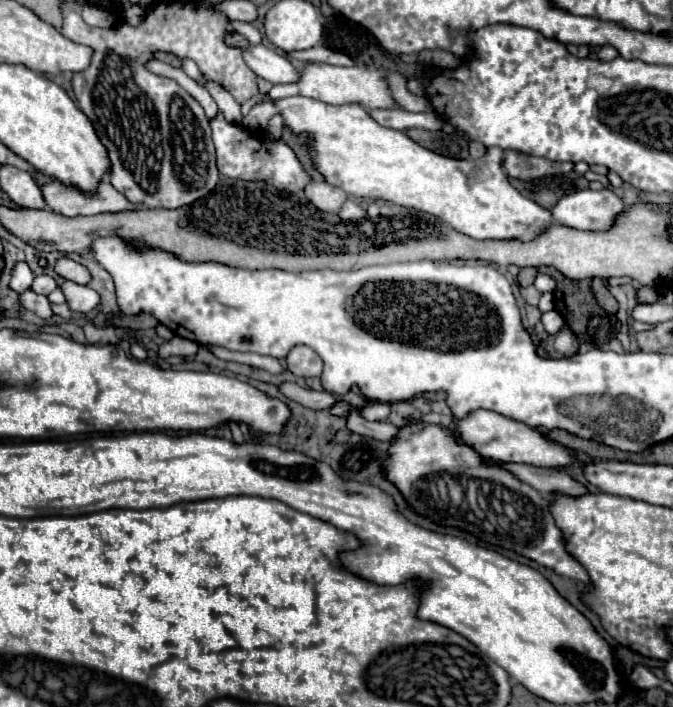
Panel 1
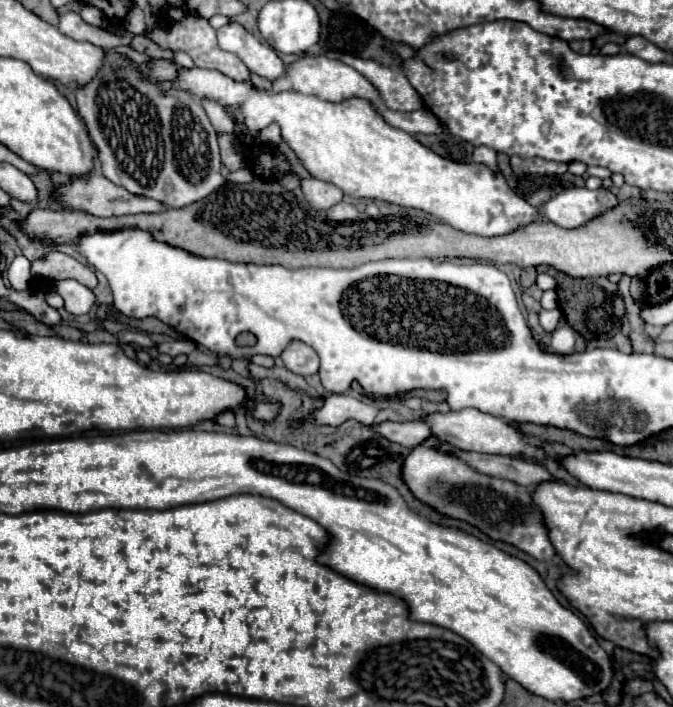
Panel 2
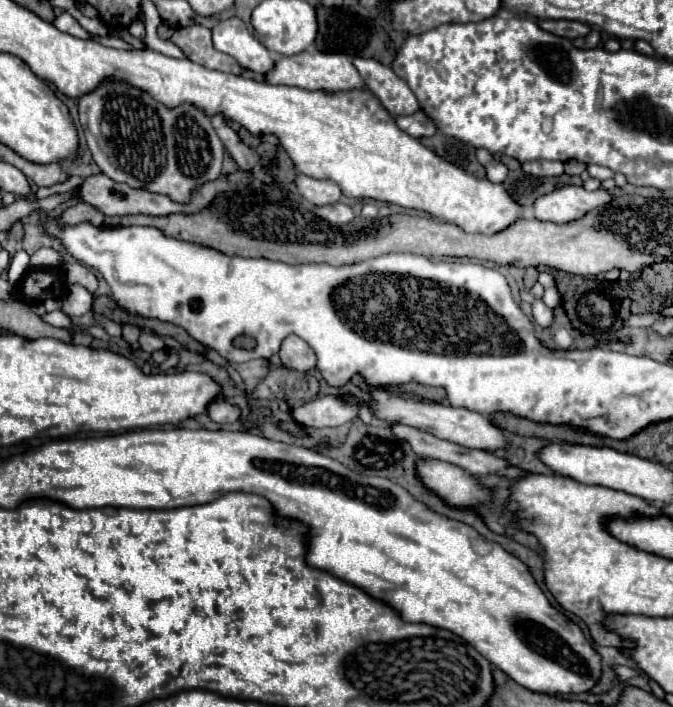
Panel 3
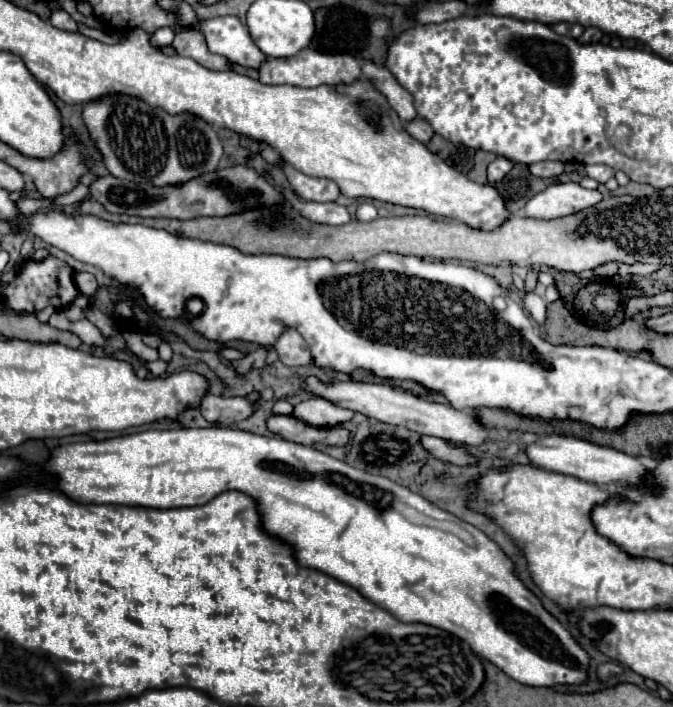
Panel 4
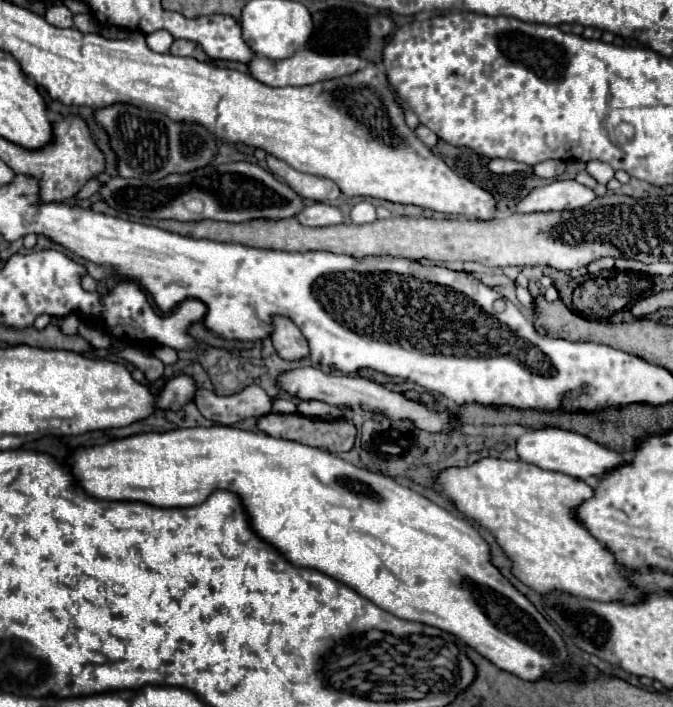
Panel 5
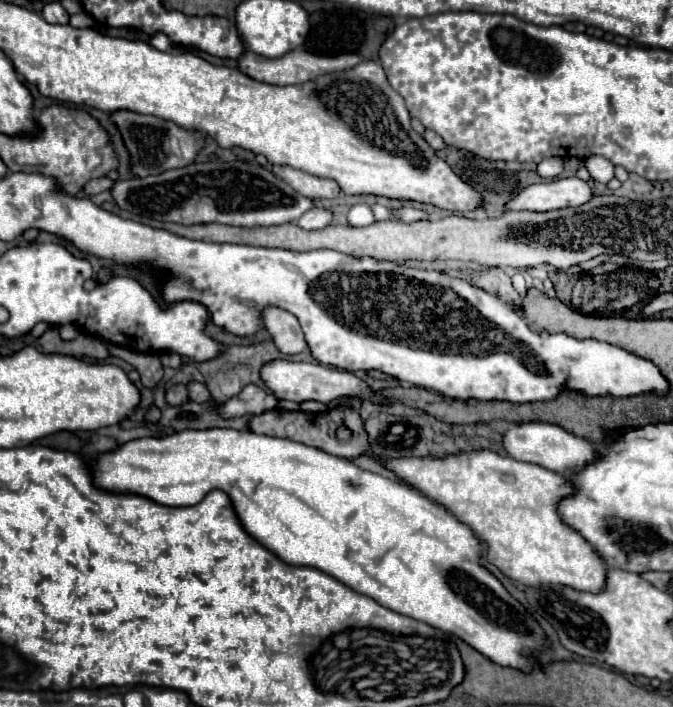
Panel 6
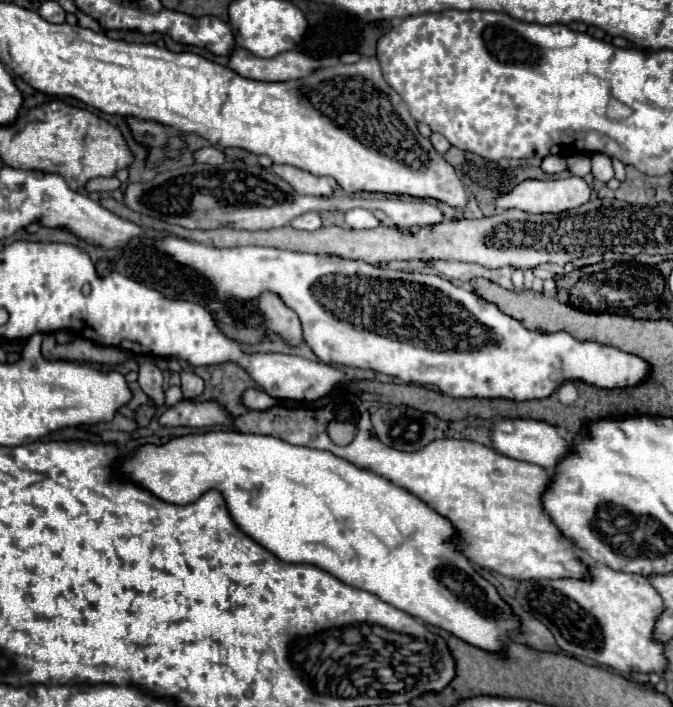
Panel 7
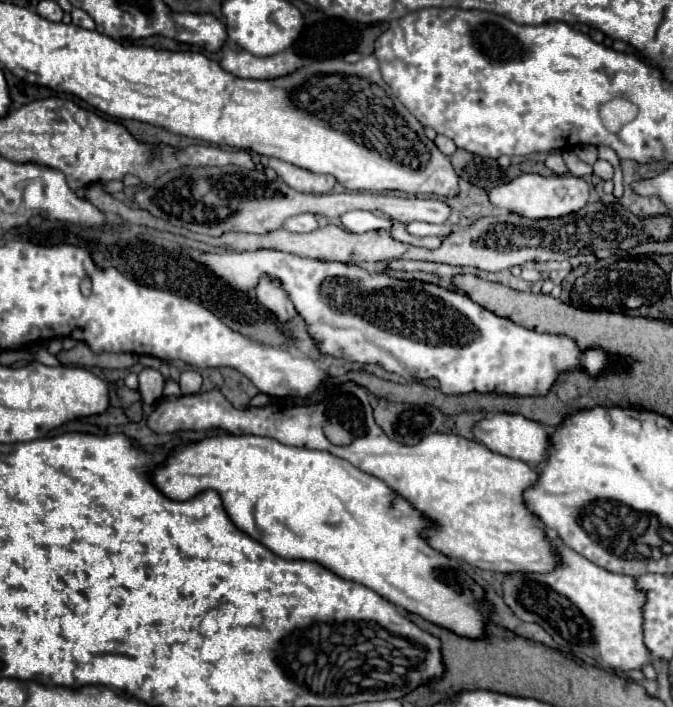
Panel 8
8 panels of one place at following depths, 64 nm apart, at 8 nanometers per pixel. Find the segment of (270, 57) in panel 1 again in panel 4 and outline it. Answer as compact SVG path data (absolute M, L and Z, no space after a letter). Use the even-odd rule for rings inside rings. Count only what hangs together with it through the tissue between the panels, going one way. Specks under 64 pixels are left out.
M220 16L212 20L204 20L198 26L206 34L206 42L210 52L222 54L232 62L246 68L260 68L266 56L252 44L252 36L248 36L248 28L236 16Z

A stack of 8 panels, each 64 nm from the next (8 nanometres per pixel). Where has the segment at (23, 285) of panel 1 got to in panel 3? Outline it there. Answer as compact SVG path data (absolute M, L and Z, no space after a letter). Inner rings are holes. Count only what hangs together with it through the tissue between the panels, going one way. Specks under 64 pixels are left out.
M20 250L14 258L12 258L12 262L10 262L10 266L8 266L8 282L10 282L10 286L20 286L20 280L26 276L26 272L28 272L28 264L30 264L30 256L24 252L24 250Z

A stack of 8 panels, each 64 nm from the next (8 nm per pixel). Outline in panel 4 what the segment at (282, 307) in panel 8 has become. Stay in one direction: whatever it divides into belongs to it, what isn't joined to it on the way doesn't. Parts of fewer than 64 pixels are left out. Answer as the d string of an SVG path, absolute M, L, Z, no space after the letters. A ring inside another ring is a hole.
M286 328L284 334L278 338L276 352L280 356L280 362L286 366L308 366L308 364L312 364L312 354L310 354L308 344L292 328Z

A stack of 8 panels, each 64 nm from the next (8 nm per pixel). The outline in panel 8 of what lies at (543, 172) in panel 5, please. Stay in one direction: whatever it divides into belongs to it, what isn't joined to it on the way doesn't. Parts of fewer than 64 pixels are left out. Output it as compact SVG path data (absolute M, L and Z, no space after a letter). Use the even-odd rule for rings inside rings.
M550 154L544 164L546 164L546 168L550 168L554 174L566 174L566 172L568 172L568 170L566 170L566 164L564 164L564 160L562 160L562 154Z

